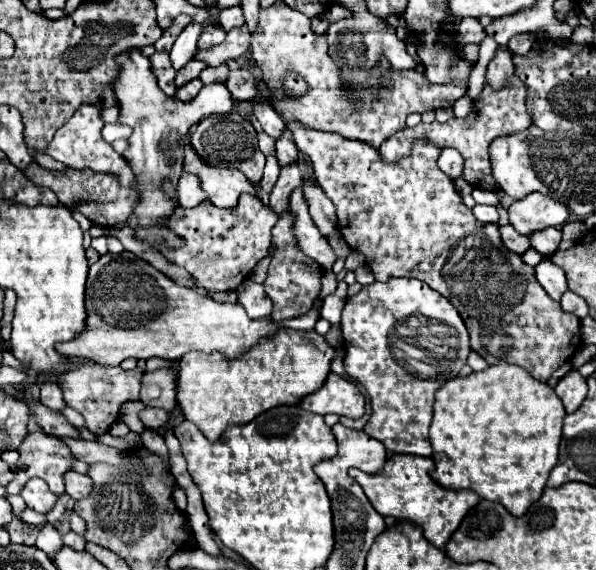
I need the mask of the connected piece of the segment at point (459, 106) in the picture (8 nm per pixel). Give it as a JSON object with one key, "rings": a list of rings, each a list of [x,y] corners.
{"rings":[[[465,94],[454,103],[454,115],[458,118],[464,118],[471,112],[471,107],[473,107],[473,100]]]}

